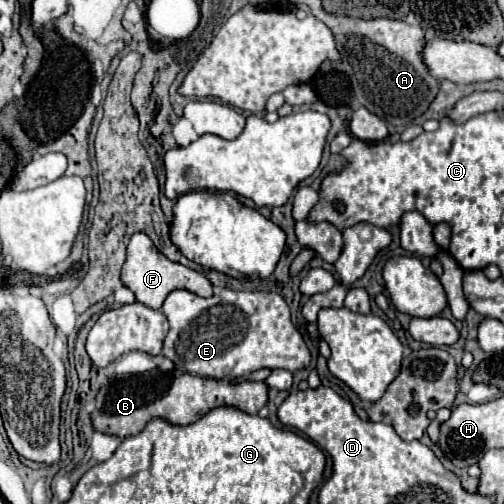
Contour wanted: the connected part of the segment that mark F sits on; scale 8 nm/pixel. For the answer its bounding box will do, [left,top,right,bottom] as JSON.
[122,232,214,308]

